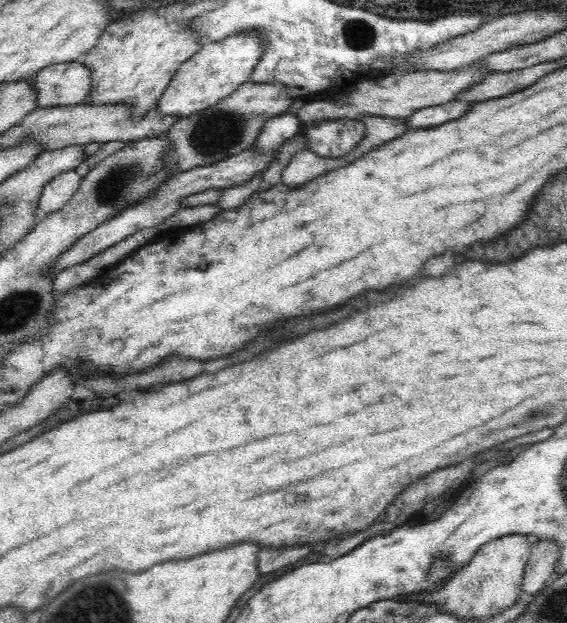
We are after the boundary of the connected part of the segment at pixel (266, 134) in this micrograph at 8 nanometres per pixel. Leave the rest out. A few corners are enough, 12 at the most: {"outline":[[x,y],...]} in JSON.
{"outline":[[286,113],[266,121],[250,148],[265,153],[294,137],[299,124]]}

